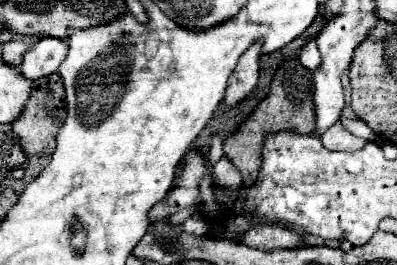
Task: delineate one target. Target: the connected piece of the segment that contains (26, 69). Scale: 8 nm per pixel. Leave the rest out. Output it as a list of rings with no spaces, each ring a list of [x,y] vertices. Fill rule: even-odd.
[[[42,37],[38,45],[26,51],[20,71],[28,79],[40,79],[50,73],[56,73],[64,55],[68,53],[68,43],[60,37]]]

